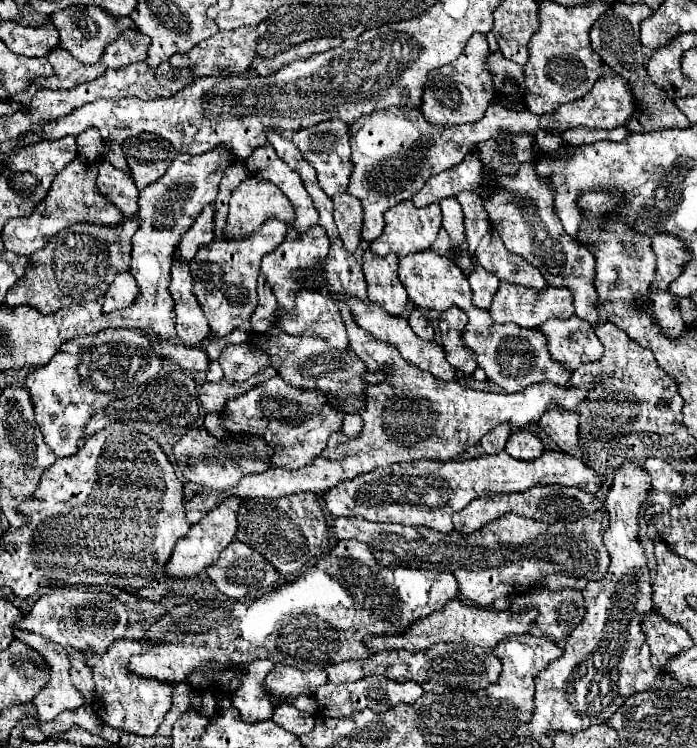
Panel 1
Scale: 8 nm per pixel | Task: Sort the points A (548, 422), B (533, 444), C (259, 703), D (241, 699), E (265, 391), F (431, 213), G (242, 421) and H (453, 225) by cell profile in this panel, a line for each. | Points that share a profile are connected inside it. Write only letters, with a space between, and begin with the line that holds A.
A
B
C D
E G
F
H

